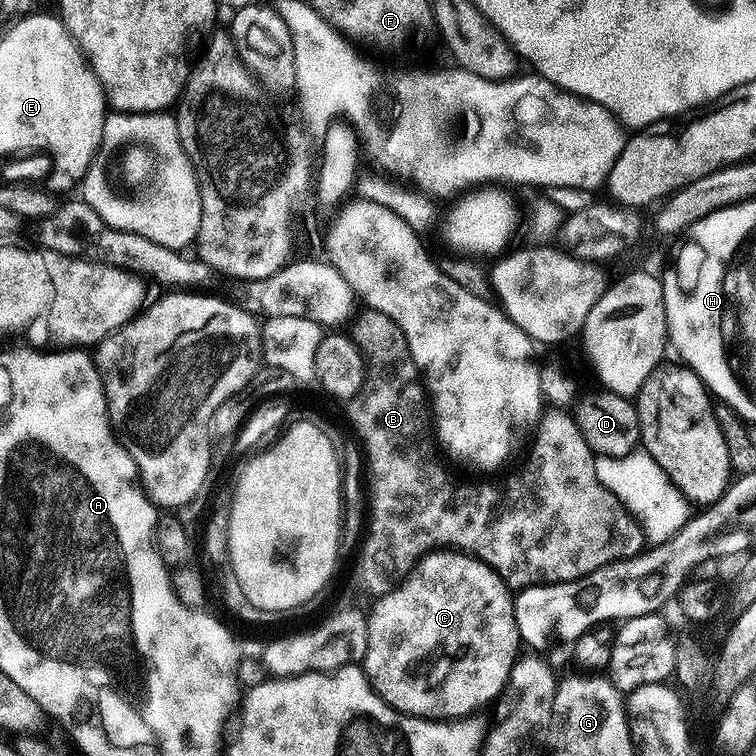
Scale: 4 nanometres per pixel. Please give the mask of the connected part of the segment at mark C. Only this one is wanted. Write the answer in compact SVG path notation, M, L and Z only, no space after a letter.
M433 550L425 553L412 567L412 571L396 587L391 588L385 596L375 597L373 604L376 605L373 606L372 612L370 608L367 613L368 641L366 642L366 654L362 661L362 667L370 686L391 708L405 712L408 716L421 716L427 720L459 720L462 716L477 713L480 710L478 708L499 694L504 683L506 685L509 683L512 667L522 652L520 631L514 622L513 599L513 593L504 583L504 579L489 564L483 564L476 556L459 550Z

